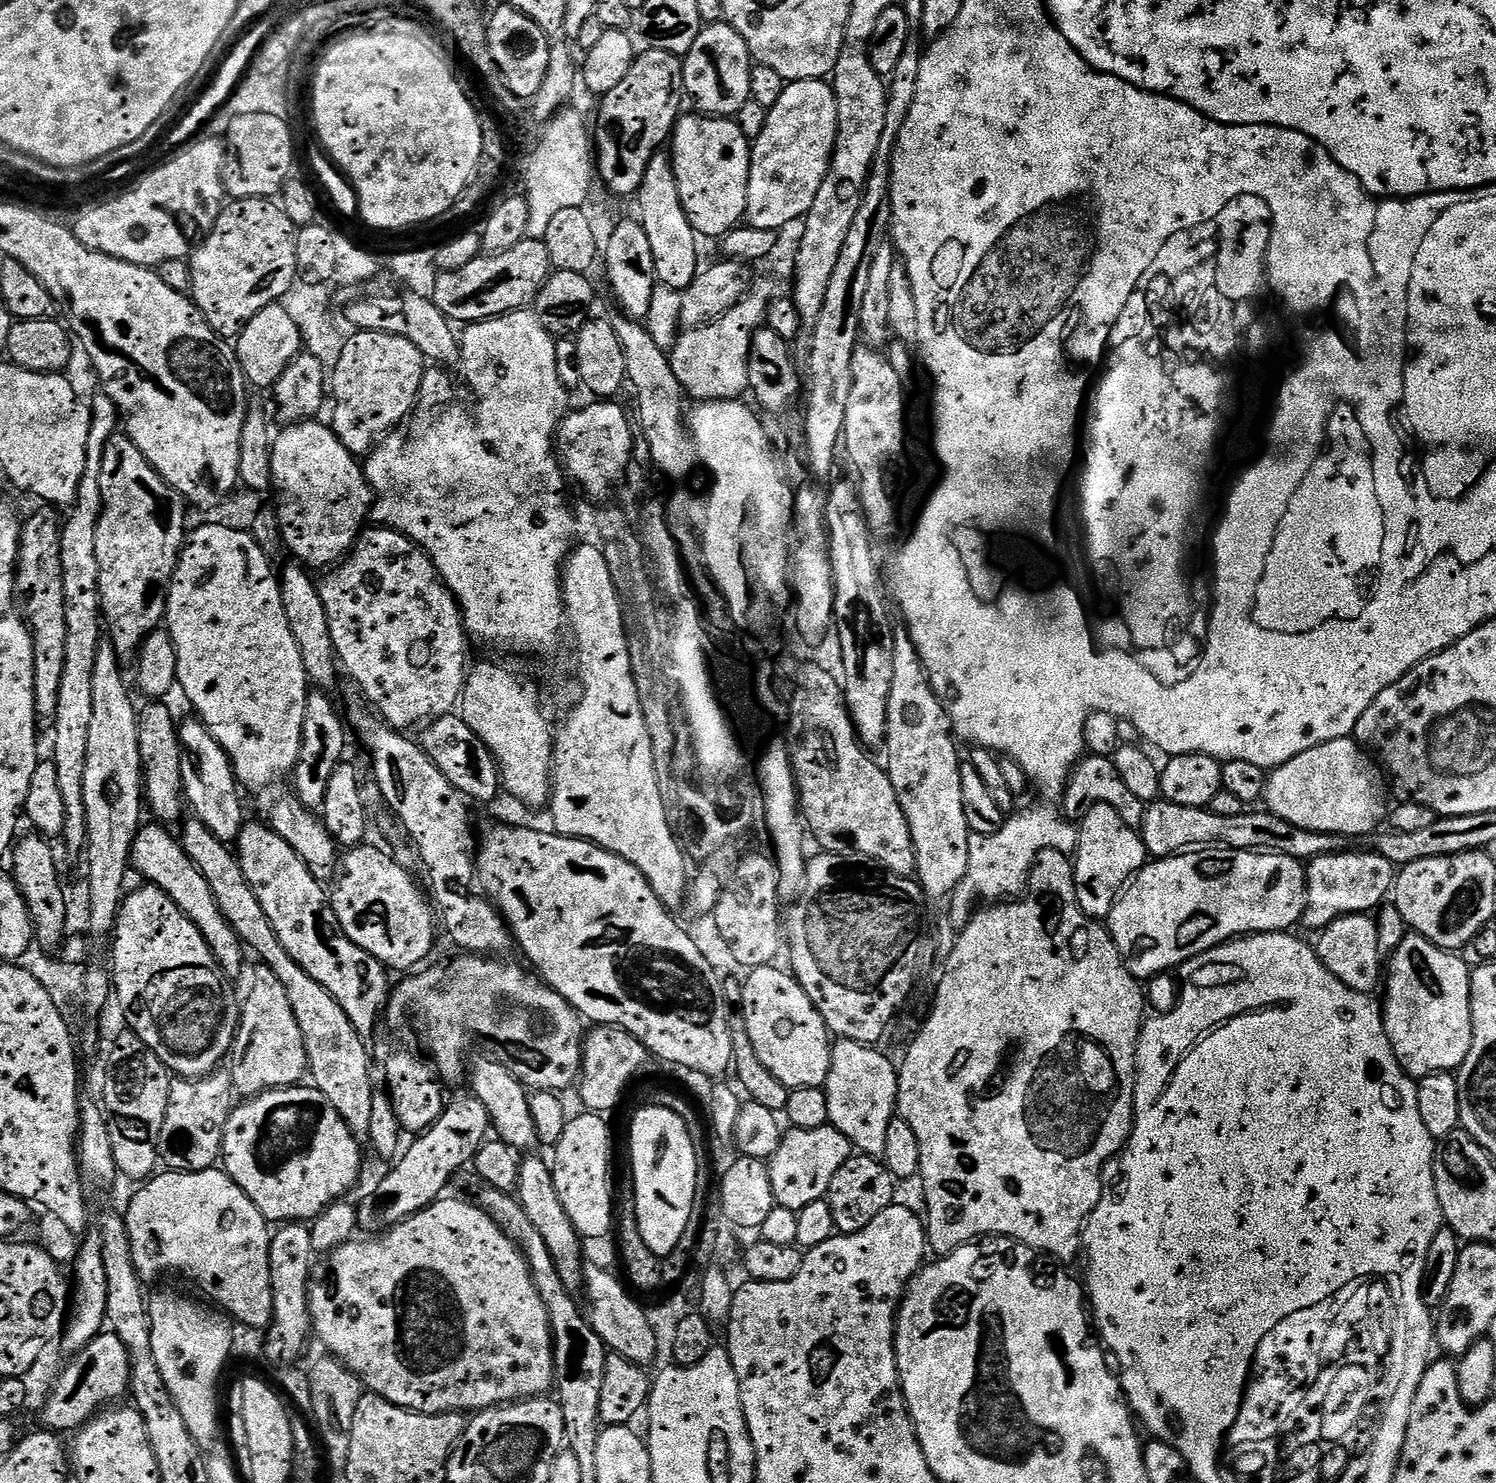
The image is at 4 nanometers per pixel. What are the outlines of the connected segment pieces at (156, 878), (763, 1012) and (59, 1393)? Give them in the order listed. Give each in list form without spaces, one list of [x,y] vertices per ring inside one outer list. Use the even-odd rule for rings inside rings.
[[[156,822],[151,823],[145,823],[141,827],[136,833],[136,841],[132,843],[130,864],[135,875],[137,872],[138,875],[145,876],[143,879],[147,883],[160,888],[184,911],[185,916],[190,917],[196,929],[204,936],[205,942],[212,947],[214,958],[219,962],[224,975],[236,978],[244,964],[246,949],[238,934],[228,925],[222,910],[218,910],[218,902],[214,902],[214,890],[210,890],[210,882],[206,882],[206,878],[202,878],[202,870],[198,870],[198,866],[190,862],[179,839],[173,833],[171,836],[167,827]]]
[[[767,964],[753,968],[743,977],[744,993],[739,1007],[746,1018],[750,1043],[762,1066],[782,1082],[793,1088],[824,1088],[830,1074],[833,1037],[828,1031],[822,1014],[797,982],[791,971]]]
[[[105,1330],[92,1340],[90,1346],[86,1346],[82,1351],[76,1353],[68,1362],[68,1369],[60,1376],[60,1381],[52,1388],[52,1393],[48,1396],[48,1401],[44,1404],[44,1424],[45,1429],[57,1434],[63,1433],[63,1428],[79,1429],[88,1423],[93,1416],[101,1411],[102,1406],[111,1405],[129,1395],[132,1383],[132,1355],[128,1352],[128,1347],[118,1338],[115,1331]]]

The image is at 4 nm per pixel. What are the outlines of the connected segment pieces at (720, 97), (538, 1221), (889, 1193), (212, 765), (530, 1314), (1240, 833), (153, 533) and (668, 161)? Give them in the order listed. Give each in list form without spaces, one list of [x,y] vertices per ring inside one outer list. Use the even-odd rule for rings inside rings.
[[[727,22],[718,24],[704,24],[701,27],[698,38],[694,38],[694,44],[688,53],[684,54],[684,91],[697,104],[701,113],[718,116],[721,118],[735,117],[742,106],[752,99],[752,69],[754,61],[751,52],[748,51],[746,42],[738,30],[734,30],[732,25]]]
[[[528,1154],[520,1161],[518,1172],[519,1185],[515,1195],[518,1197],[522,1210],[530,1218],[531,1225],[542,1234],[546,1247],[557,1266],[557,1272],[561,1276],[565,1288],[571,1294],[578,1293],[586,1284],[586,1263],[584,1264],[584,1248],[580,1231],[570,1222],[570,1214],[566,1214],[566,1206],[562,1206],[562,1198],[558,1198],[558,1190],[554,1186],[552,1177],[552,1165],[546,1159]]]
[[[853,1154],[849,1160],[834,1174],[834,1182],[830,1182],[826,1197],[830,1206],[830,1214],[834,1214],[834,1226],[837,1233],[849,1236],[855,1232],[866,1230],[882,1210],[886,1210],[897,1199],[898,1181],[883,1159]]]
[[[191,718],[179,725],[180,746],[184,749],[182,762],[182,782],[184,783],[184,798],[189,809],[192,808],[197,819],[223,844],[231,845],[238,837],[246,822],[244,804],[240,801],[241,785],[236,778],[236,770],[232,761],[222,750],[222,746],[210,734],[210,730],[199,719]]]
[[[468,1198],[448,1199],[437,1200],[429,1208],[423,1208],[418,1214],[375,1238],[353,1238],[330,1253],[329,1260],[332,1261],[329,1262],[328,1269],[325,1272],[313,1271],[308,1283],[308,1301],[315,1335],[320,1335],[321,1342],[329,1348],[327,1351],[354,1373],[367,1391],[377,1392],[400,1408],[423,1412],[425,1416],[443,1416],[446,1412],[475,1414],[488,1408],[515,1404],[517,1400],[531,1400],[551,1393],[556,1379],[551,1322],[547,1307],[535,1286],[527,1258],[521,1252],[520,1245],[477,1203]]]
[[[1165,799],[1147,805],[1142,835],[1144,844],[1148,847],[1148,855],[1152,858],[1179,856],[1201,846],[1219,846],[1236,848],[1239,852],[1279,852],[1282,856],[1307,862],[1331,852],[1341,851],[1346,844],[1343,836],[1302,830],[1267,810],[1245,810],[1237,817],[1220,817],[1208,808],[1178,806]]]
[[[124,434],[112,436],[106,446],[106,454],[102,454],[102,502],[104,505],[98,522],[100,611],[121,665],[135,665],[146,638],[165,623],[168,587],[172,584],[180,553],[184,551],[184,527],[188,524],[190,508],[178,490],[171,488],[157,474],[142,450],[138,450],[138,446],[134,446],[134,442]]]
[[[658,151],[654,158],[650,158],[650,166],[646,166],[646,178],[642,178],[642,186],[638,193],[639,200],[638,221],[650,238],[657,281],[661,285],[677,290],[689,288],[701,267],[700,252],[696,249],[698,234],[692,229],[688,215],[684,213],[672,158],[667,151]]]

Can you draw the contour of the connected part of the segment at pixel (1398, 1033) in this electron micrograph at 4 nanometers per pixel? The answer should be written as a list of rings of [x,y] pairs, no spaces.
[[[1408,934],[1387,961],[1384,1029],[1396,1061],[1409,1076],[1455,1073],[1462,1066],[1472,1045],[1471,985],[1472,974],[1463,955],[1440,948],[1424,936]]]

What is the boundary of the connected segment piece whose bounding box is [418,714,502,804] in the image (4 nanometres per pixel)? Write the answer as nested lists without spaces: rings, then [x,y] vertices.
[[[459,714],[437,716],[424,730],[418,736],[420,747],[424,749],[430,762],[434,762],[434,766],[438,766],[438,770],[442,770],[442,774],[469,801],[476,803],[477,800],[480,804],[488,804],[496,795],[501,795],[502,785],[496,759],[492,757],[482,738],[478,738],[478,734],[474,734],[474,730],[466,726]]]

